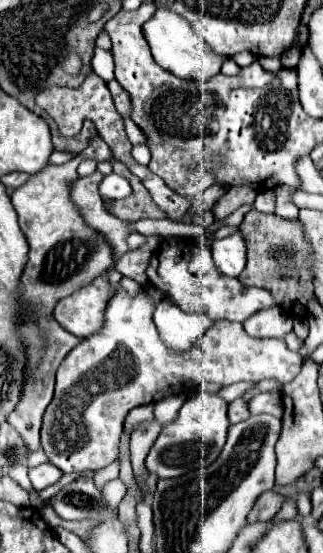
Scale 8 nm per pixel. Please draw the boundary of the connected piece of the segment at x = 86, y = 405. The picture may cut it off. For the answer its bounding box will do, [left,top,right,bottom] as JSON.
[41,286,303,472]

